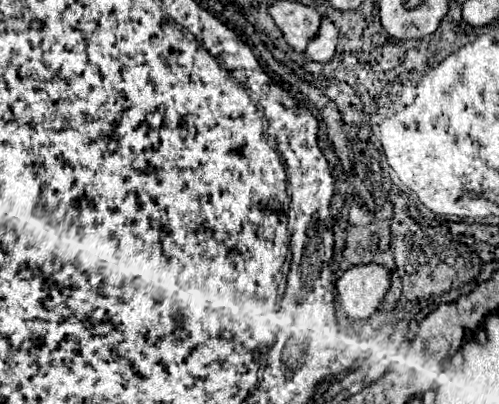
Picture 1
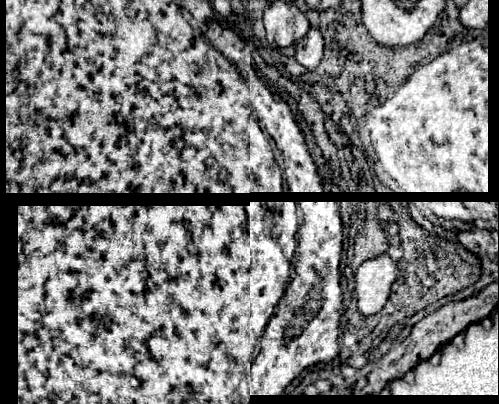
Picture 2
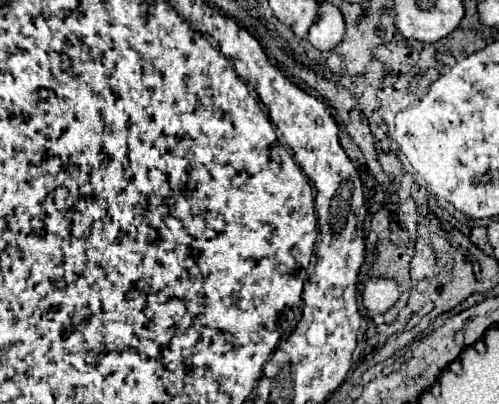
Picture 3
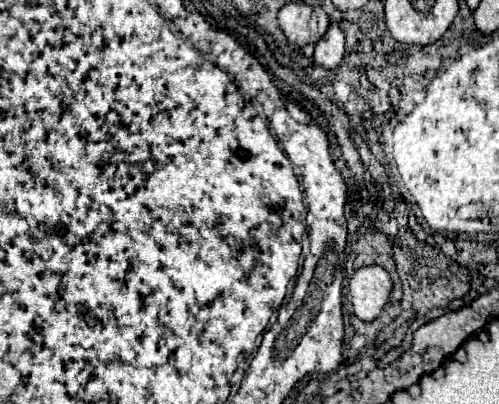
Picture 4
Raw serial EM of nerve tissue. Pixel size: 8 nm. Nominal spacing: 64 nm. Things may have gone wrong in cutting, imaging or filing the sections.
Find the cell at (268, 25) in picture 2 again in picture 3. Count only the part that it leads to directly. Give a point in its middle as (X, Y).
(298, 12)

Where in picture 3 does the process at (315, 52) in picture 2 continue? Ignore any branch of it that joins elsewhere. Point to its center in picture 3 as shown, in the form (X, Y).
(327, 34)

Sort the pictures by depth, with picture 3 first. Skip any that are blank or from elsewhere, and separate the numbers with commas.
3, 1, 4, 2

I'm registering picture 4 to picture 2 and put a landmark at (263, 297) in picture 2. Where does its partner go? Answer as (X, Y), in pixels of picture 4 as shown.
(263, 296)

